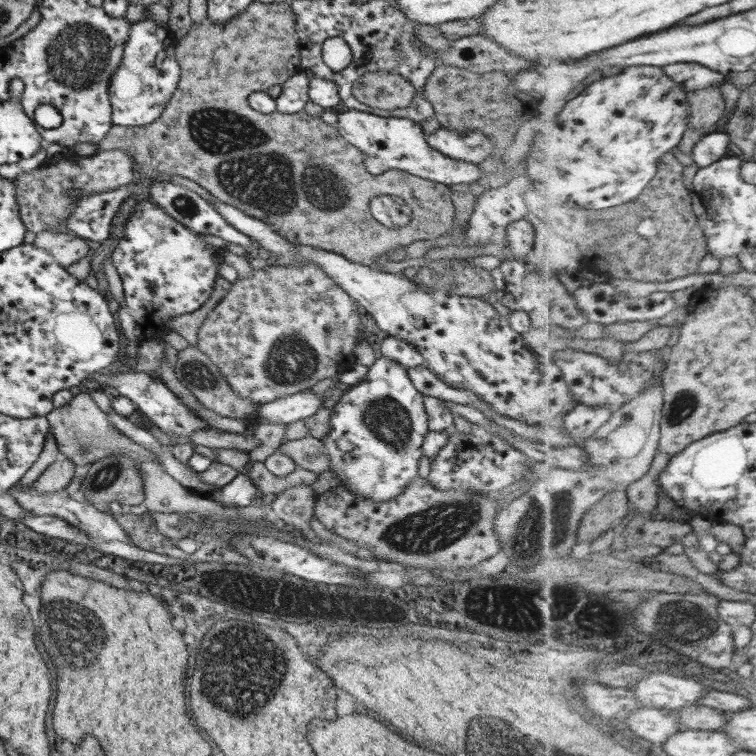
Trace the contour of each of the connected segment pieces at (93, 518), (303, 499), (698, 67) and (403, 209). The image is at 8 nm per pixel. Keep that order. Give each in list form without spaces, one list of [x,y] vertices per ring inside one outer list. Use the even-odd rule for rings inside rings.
[[[33,486],[22,488],[21,490],[15,489],[16,488],[13,487],[11,490],[8,490],[13,492],[15,501],[18,501],[23,509],[26,509],[36,516],[59,516],[66,520],[66,522],[69,522],[73,527],[84,530],[85,534],[89,534],[102,541],[115,541],[117,544],[119,542],[125,542],[126,544],[132,543],[130,535],[128,535],[128,533],[126,533],[119,525],[119,522],[112,517],[111,512],[98,510],[88,502],[79,502],[71,499],[64,490],[59,492],[49,492],[49,494],[39,494],[35,491]]]
[[[311,485],[287,488],[279,492],[278,497],[270,503],[273,517],[295,532],[313,535],[310,519],[313,516],[315,499]]]
[[[684,62],[666,65],[664,67],[668,76],[674,80],[686,84],[689,92],[710,88],[714,84],[721,84],[728,76],[698,62]]]
[[[376,196],[370,204],[372,218],[391,229],[406,226],[413,218],[411,208],[396,196]]]

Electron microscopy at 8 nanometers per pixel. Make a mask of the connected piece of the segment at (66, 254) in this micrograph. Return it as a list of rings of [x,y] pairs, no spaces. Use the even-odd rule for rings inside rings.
[[[44,231],[36,234],[33,245],[46,249],[63,267],[78,262],[93,248],[92,243],[67,231]]]

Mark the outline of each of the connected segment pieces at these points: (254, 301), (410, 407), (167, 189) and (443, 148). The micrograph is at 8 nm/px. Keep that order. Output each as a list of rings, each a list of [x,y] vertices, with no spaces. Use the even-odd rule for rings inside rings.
[[[314,261],[287,267],[268,265],[262,269],[253,269],[251,275],[243,278],[238,277],[231,284],[232,286],[226,296],[218,302],[213,312],[208,313],[208,316],[204,319],[202,326],[198,330],[196,348],[202,351],[203,354],[206,354],[210,358],[210,361],[221,370],[226,382],[238,397],[258,404],[270,403],[295,393],[302,393],[314,386],[316,382],[320,382],[320,380],[330,378],[330,376],[339,376],[340,373],[346,371],[344,361],[352,358],[354,349],[356,349],[356,343],[360,339],[363,339],[363,335],[367,331],[367,327],[361,325],[364,310],[360,308],[357,301],[350,298],[349,294],[340,285],[337,285],[336,281],[332,277],[329,277],[324,272],[324,269],[321,269]]]
[[[386,357],[376,359],[362,381],[347,387],[340,402],[331,408],[329,431],[321,440],[330,460],[330,471],[347,486],[347,490],[374,502],[390,502],[418,476],[418,465],[423,456],[421,446],[425,437],[431,435],[422,398],[409,379],[408,370]]]
[[[155,179],[150,187],[150,194],[151,201],[161,206],[174,220],[177,220],[180,225],[186,226],[200,234],[220,236],[220,238],[227,240],[229,243],[234,242],[234,244],[240,244],[240,246],[246,248],[248,252],[253,251],[250,238],[238,232],[233,226],[230,226],[214,206],[202,199],[196,192],[190,191],[190,189],[177,183],[173,184],[170,181],[158,181],[158,179]]]
[[[442,126],[433,134],[425,136],[425,141],[454,160],[472,164],[480,164],[486,160],[495,148],[483,132],[458,133]]]

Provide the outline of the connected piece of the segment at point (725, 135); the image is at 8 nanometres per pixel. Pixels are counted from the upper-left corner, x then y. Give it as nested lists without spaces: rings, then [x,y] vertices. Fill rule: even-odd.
[[[718,128],[706,134],[692,154],[700,168],[712,166],[723,158],[732,154],[730,146],[734,144],[734,138],[723,128]]]

